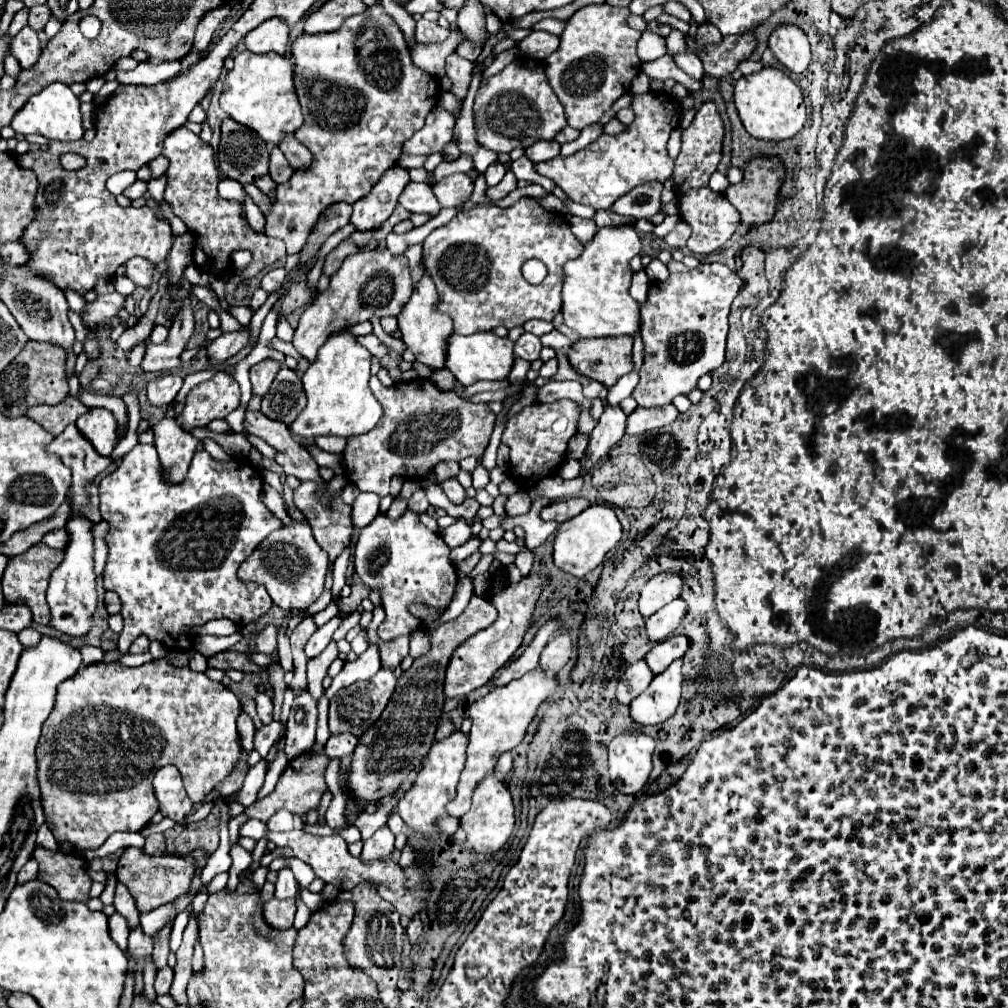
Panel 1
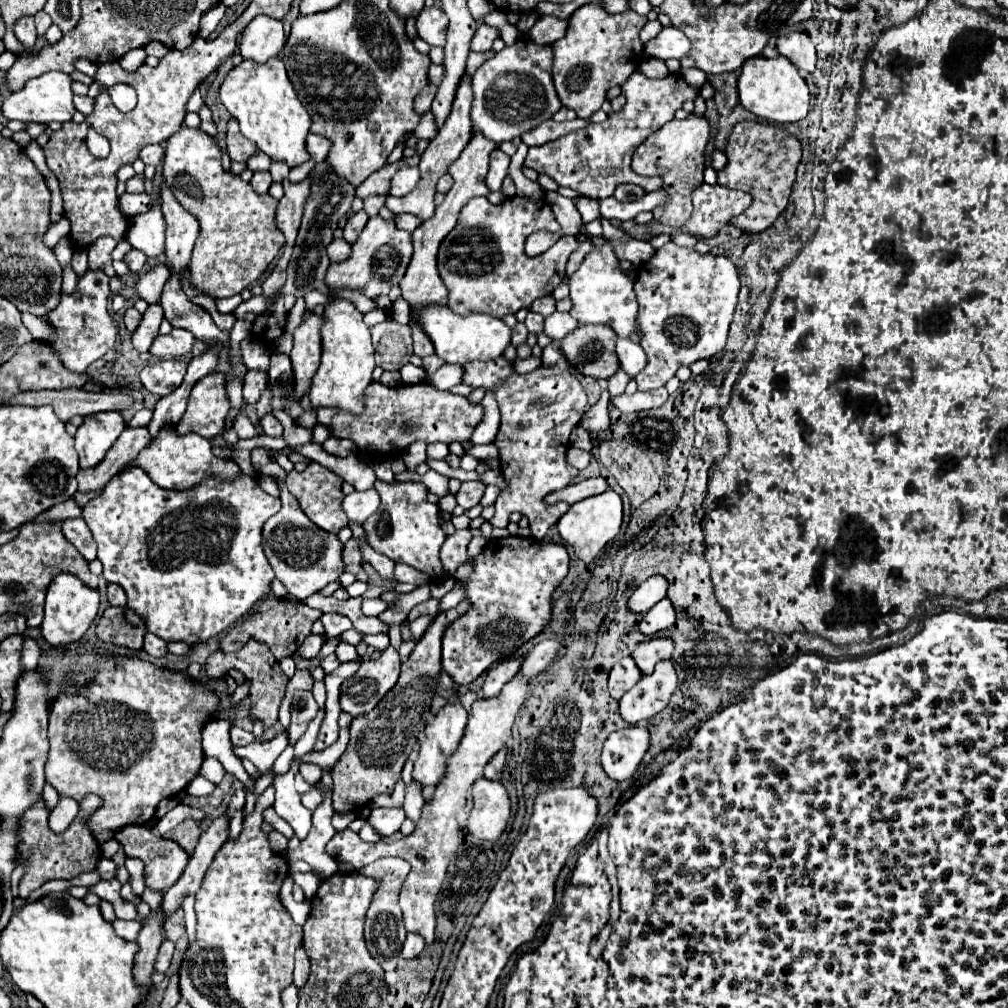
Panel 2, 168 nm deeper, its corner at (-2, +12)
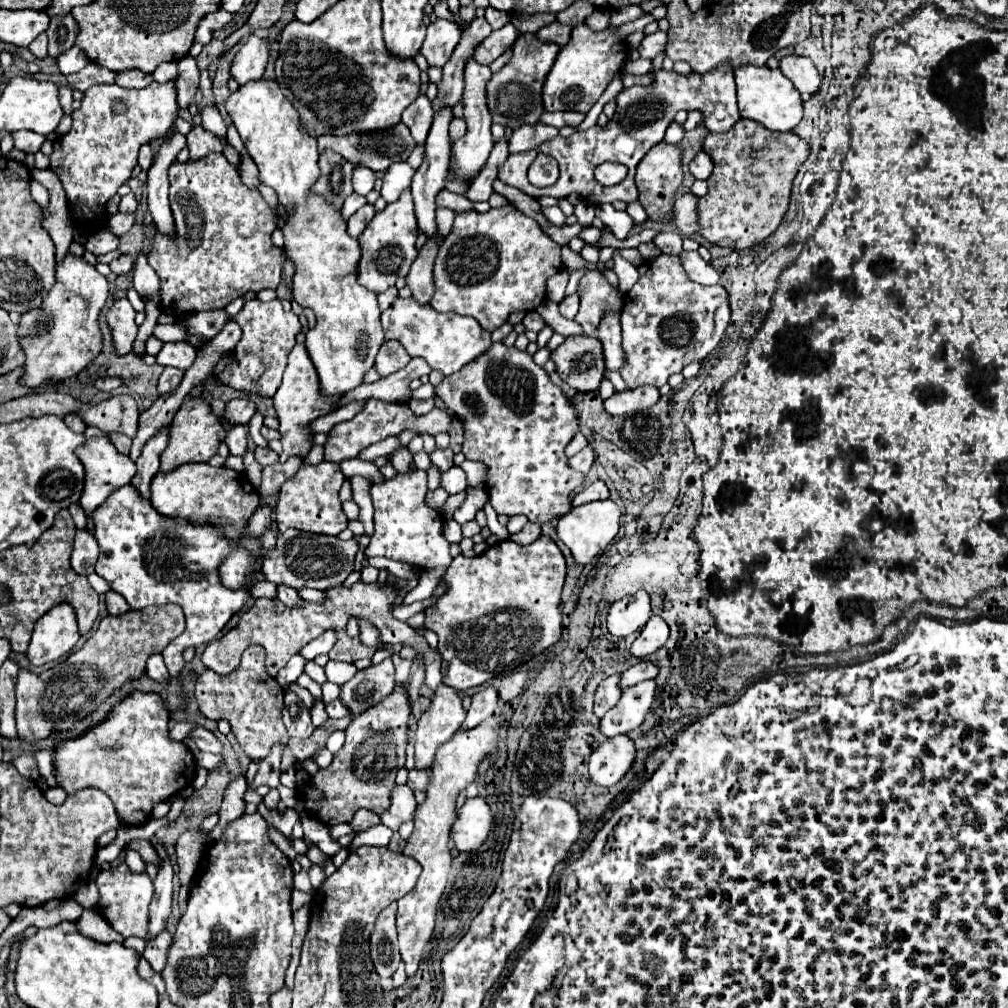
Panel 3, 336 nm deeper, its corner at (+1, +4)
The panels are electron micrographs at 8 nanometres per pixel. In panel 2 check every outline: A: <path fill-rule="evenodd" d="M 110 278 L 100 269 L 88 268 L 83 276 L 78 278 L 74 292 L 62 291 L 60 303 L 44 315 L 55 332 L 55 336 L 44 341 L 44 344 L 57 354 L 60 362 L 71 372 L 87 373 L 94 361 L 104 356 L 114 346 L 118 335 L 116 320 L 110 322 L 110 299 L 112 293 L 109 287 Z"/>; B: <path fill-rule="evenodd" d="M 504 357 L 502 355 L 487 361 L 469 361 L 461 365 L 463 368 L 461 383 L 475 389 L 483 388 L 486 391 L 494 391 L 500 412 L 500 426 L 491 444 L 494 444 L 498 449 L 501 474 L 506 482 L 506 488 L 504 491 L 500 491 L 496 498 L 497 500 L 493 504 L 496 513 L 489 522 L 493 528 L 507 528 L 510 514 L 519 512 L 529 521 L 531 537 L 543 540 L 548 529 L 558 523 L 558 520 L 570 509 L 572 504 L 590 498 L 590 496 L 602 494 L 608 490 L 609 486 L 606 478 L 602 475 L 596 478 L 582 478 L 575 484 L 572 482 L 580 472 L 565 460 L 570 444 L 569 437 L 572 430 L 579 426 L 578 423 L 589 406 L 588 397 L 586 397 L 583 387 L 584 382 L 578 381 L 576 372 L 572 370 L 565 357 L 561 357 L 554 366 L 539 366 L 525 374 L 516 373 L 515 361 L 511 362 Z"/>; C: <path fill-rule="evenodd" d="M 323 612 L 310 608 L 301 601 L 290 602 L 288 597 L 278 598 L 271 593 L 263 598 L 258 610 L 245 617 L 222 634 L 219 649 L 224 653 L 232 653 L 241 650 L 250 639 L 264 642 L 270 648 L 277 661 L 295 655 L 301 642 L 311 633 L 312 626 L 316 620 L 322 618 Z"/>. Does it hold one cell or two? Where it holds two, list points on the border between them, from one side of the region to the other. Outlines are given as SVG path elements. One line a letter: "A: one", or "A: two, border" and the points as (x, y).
A: one
B: two, border (573, 483), (553, 491), (544, 500), (548, 504), (556, 501), (565, 501), (569, 506)
C: one

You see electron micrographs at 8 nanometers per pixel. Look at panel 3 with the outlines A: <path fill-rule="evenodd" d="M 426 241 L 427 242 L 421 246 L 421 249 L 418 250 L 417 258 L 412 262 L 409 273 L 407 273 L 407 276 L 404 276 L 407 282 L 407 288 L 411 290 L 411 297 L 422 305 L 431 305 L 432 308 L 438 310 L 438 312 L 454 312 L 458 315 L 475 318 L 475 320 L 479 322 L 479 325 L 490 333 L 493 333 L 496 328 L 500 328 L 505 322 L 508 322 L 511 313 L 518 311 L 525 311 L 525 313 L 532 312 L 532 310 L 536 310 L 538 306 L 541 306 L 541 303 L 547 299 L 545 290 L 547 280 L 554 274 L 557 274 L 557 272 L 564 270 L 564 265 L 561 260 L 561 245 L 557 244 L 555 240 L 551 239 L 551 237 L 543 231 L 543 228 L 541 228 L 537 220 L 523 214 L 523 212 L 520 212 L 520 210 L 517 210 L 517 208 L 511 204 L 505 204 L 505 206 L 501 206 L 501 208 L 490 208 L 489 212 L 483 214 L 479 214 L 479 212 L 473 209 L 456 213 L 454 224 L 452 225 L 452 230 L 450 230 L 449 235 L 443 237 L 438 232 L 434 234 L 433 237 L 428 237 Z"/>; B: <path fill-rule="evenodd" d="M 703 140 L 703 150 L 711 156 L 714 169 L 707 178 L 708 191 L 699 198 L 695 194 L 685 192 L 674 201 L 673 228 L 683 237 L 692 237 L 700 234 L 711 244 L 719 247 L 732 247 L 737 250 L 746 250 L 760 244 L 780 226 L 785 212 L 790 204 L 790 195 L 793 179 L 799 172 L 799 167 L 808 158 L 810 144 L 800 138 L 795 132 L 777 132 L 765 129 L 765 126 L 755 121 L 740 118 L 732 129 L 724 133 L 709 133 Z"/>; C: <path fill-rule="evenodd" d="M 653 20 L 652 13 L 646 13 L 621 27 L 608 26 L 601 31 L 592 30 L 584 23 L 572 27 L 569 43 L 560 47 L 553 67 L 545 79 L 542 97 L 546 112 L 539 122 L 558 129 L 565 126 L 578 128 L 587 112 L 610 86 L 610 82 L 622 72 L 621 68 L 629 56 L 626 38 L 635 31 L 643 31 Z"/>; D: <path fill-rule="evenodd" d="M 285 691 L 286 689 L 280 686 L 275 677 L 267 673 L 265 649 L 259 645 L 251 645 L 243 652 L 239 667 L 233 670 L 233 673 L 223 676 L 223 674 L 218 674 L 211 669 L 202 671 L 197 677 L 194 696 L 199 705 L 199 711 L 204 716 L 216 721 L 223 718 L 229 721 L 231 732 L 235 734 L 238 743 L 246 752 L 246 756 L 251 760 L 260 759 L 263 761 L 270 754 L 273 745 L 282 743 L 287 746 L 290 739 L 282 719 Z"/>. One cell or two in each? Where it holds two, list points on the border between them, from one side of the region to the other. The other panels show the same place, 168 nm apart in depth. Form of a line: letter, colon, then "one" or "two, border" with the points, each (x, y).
A: two, border (444, 237), (433, 262), (434, 293), (429, 303)
B: two, border (700, 198), (696, 206), (699, 224), (698, 233)
C: two, border (546, 111), (572, 110), (585, 114)
D: one

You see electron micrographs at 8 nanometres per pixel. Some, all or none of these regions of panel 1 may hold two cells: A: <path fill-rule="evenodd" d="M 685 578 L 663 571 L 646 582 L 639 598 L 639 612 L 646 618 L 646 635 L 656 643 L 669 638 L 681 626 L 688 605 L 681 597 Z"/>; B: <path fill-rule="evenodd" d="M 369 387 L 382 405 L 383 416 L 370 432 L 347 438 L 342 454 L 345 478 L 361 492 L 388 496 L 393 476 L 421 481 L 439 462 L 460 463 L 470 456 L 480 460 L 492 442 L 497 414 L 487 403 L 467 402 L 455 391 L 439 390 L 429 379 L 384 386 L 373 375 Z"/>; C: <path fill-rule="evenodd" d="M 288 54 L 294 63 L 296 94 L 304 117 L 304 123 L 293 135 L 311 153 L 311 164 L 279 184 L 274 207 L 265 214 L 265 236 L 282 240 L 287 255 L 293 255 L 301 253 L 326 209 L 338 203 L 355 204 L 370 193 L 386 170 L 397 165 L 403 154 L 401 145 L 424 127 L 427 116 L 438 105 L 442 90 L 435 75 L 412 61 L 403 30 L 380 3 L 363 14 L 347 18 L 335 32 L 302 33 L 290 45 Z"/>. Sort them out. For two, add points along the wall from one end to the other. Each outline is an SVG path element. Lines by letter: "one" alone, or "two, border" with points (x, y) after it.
A: two, border (680, 597), (678, 596), (666, 603), (646, 619)
B: one
C: one

